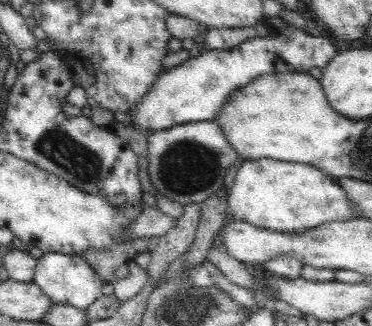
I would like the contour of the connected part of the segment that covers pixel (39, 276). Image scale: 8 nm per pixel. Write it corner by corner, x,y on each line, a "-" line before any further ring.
47,252
37,259
33,282
51,299
53,304
75,307
77,310
87,310
87,307
103,295
103,282
97,276
89,263
79,254

